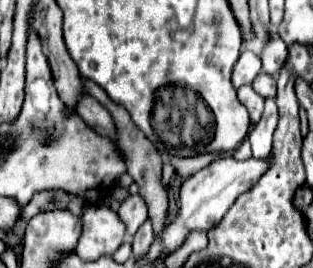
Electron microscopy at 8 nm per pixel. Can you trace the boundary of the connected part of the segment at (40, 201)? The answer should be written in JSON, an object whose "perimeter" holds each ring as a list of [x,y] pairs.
{"perimeter":[[[37,193],[25,207],[21,213],[23,221],[29,221],[31,217],[35,217],[37,213],[43,211],[53,211],[53,209],[69,209],[75,215],[83,215],[85,211],[85,201],[73,199],[73,197],[65,197],[65,193]]]}

